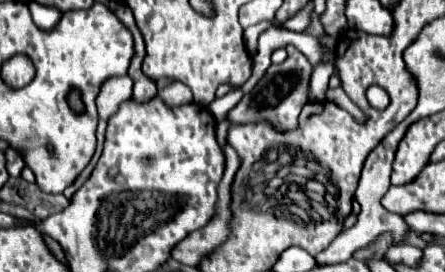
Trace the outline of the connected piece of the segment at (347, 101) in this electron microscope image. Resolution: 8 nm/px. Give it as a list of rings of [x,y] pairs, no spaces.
[[[339,86],[339,88],[327,88],[327,92],[325,92],[325,98],[327,100],[331,100],[331,102],[335,102],[337,106],[341,106],[343,110],[347,110],[357,122],[365,122],[365,114],[359,110],[359,106],[355,106],[353,102],[351,102],[351,98],[343,92],[343,88]]]

